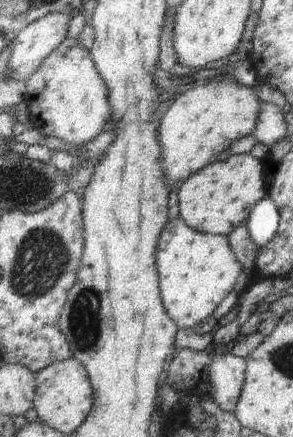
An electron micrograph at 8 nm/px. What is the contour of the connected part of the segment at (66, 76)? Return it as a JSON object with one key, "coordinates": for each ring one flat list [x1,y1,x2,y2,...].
{"coordinates":[[65,38,55,51,43,61,43,65,26,82,24,97,28,105,29,121,44,136,57,137,71,145,80,145,95,139,103,132,105,125,112,119,112,107,109,103,109,88,95,65,91,52,79,45,75,38]]}

